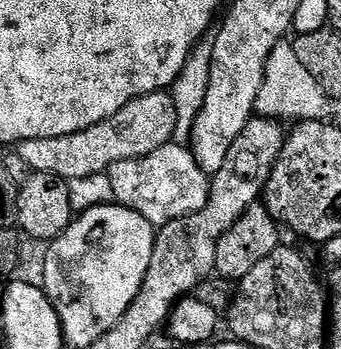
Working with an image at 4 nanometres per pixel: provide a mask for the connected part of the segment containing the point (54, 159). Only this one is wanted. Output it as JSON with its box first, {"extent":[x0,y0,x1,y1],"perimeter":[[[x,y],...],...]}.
{"extent":[19,91,176,181],"perimeter":[[[156,91],[123,105],[119,113],[79,133],[23,141],[19,144],[19,151],[22,161],[30,167],[28,170],[39,175],[58,175],[66,181],[104,175],[115,161],[138,159],[147,153],[155,153],[155,149],[166,147],[176,133],[176,117],[172,94]]]}

